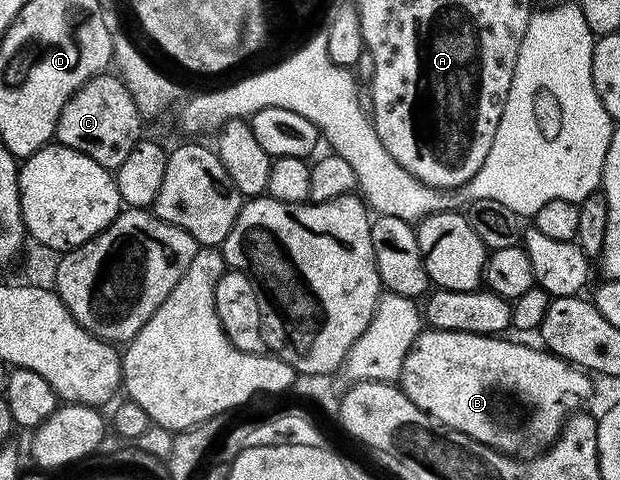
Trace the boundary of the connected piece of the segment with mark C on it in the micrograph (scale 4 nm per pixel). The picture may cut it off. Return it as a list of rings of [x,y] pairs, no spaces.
[[[103,72],[95,78],[89,78],[77,92],[64,104],[64,112],[60,112],[57,141],[76,152],[84,152],[88,160],[96,160],[111,172],[117,172],[120,164],[136,148],[143,137],[142,124],[144,117],[133,102],[128,88],[118,76]]]

